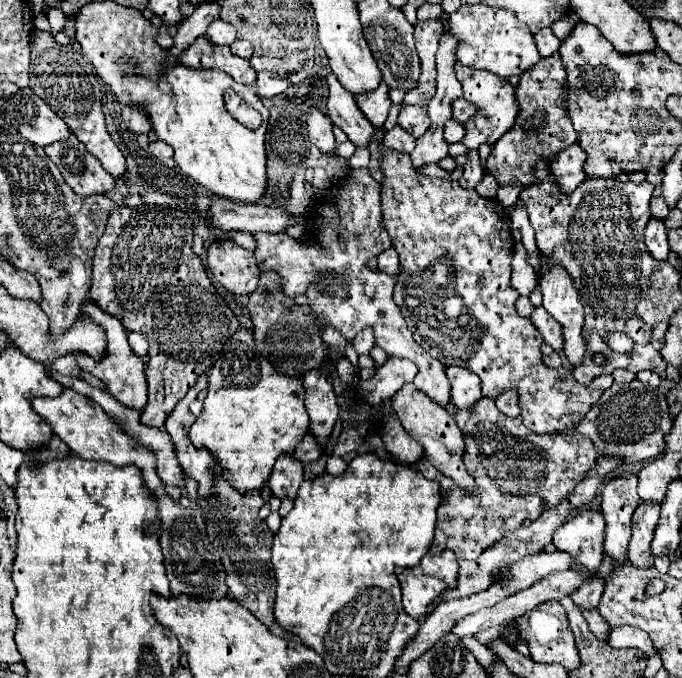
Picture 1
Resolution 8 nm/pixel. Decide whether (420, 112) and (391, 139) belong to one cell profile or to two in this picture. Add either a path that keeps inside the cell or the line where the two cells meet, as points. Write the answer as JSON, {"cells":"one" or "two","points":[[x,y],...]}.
{"cells":"two","points":[[398,125],[399,127],[405,128],[405,131],[410,132],[410,134],[412,136],[415,136],[417,139]]}

